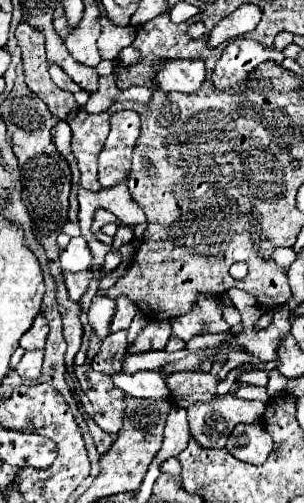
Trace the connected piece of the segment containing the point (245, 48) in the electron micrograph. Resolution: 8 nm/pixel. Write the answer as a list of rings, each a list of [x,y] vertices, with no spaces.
[[[237,37],[229,41],[227,47],[221,51],[221,59],[213,69],[211,81],[217,89],[235,87],[235,85],[241,85],[259,63],[273,61],[281,65],[283,59],[285,59],[283,51],[277,51],[275,47],[267,49],[253,39]]]

